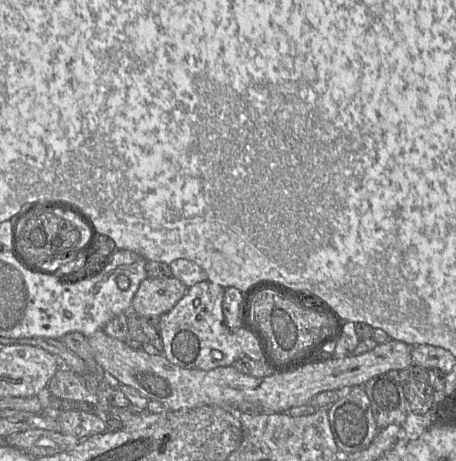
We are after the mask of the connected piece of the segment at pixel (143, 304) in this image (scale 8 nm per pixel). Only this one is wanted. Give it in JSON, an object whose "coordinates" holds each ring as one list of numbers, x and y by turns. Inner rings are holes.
{"coordinates":[[175,277,146,278,134,298,133,309,139,316,158,316,171,311,184,297,188,288]]}

